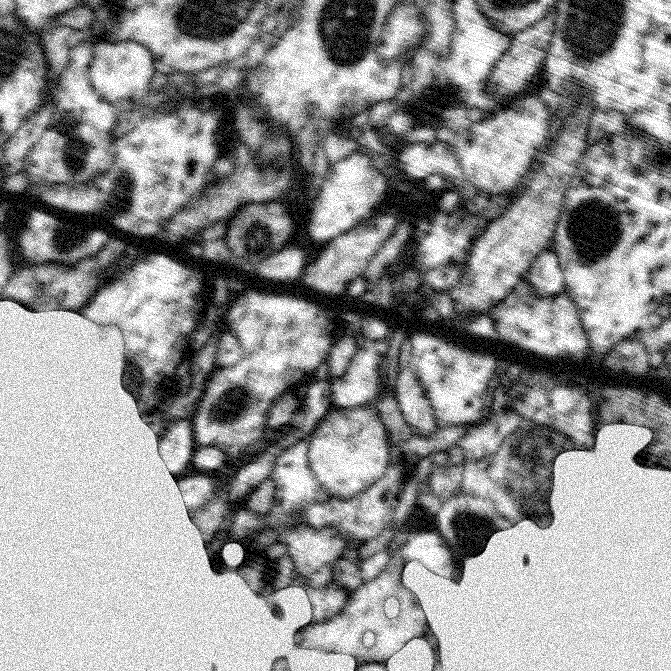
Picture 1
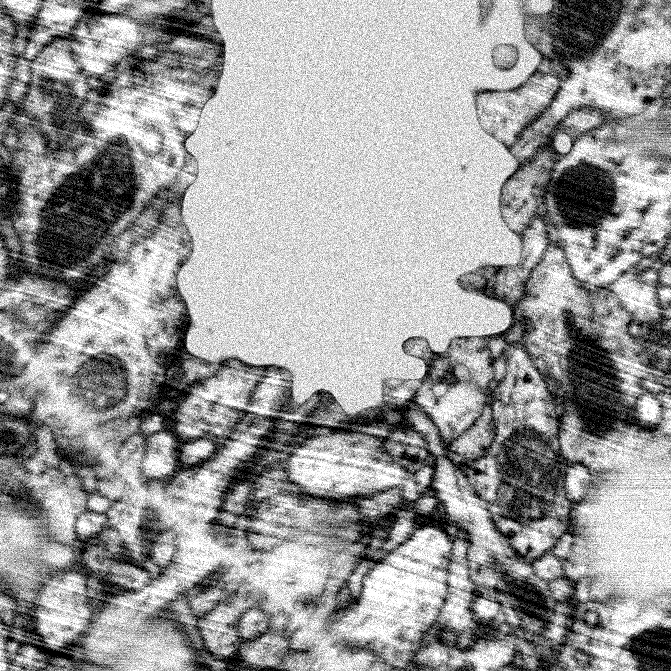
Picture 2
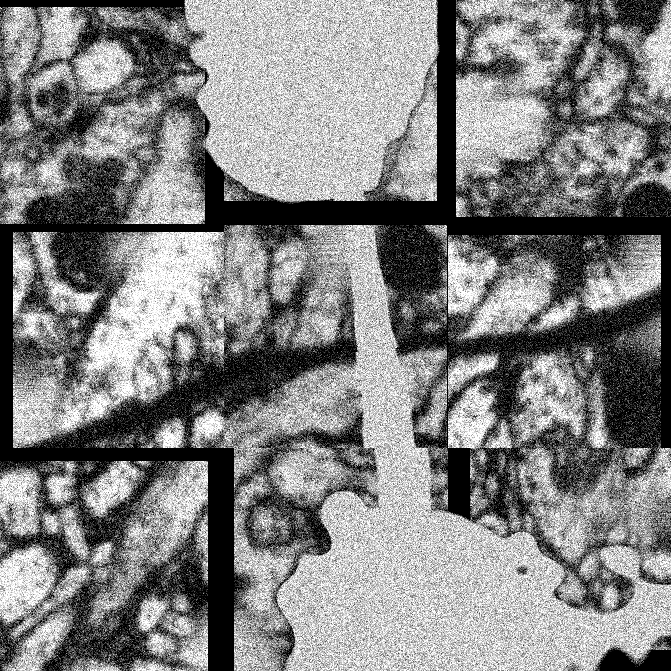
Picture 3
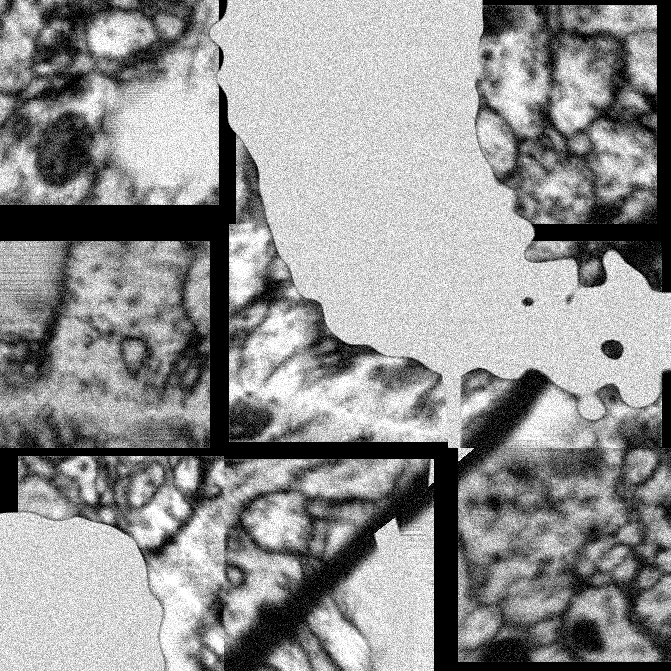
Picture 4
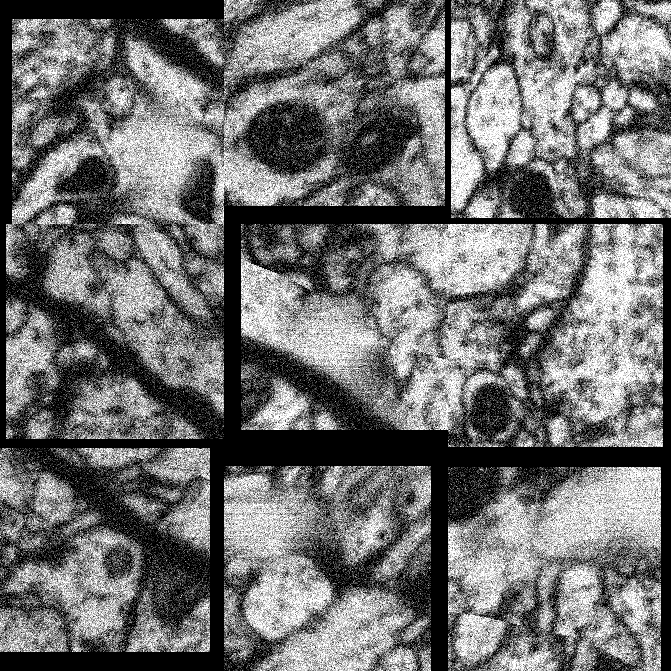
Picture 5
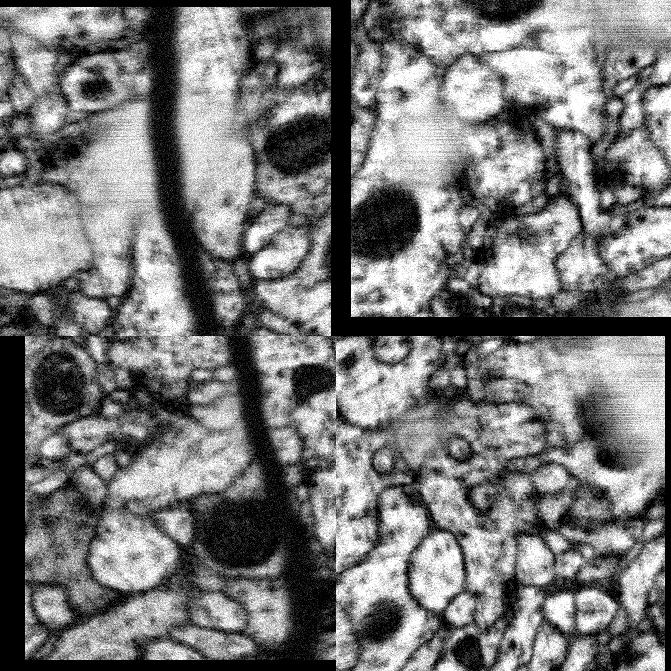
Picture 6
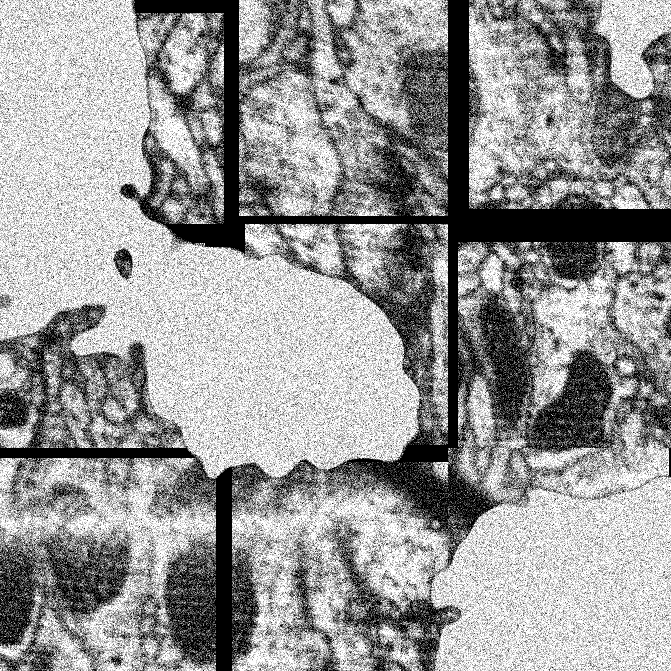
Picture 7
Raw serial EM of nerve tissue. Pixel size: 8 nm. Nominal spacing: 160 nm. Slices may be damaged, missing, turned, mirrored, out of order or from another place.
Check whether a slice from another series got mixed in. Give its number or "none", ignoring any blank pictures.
7

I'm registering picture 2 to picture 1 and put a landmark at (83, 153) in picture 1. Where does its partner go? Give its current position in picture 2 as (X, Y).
(69, 126)

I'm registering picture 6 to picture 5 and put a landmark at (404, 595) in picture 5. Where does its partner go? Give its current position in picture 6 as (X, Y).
(234, 545)

